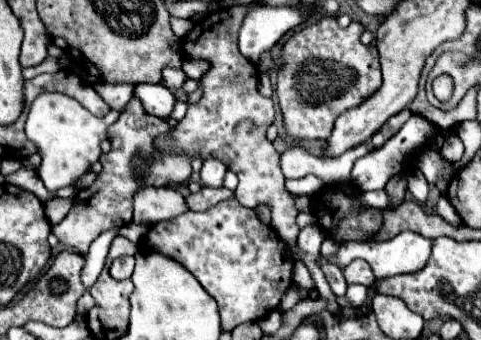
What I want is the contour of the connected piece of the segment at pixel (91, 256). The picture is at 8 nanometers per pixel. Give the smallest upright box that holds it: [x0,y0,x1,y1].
[81,228,119,288]

